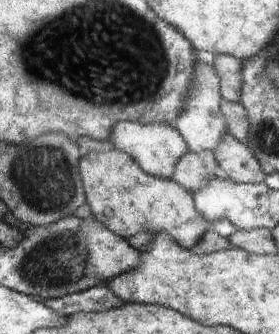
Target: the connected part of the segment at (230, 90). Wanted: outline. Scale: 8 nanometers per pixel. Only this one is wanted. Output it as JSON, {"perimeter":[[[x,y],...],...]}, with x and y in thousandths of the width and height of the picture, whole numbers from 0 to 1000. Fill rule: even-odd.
{"perimeter":[[[778,165],[763,198],[789,231],[789,278],[799,299],[849,308],[867,278],[875,177],[828,165]]]}

